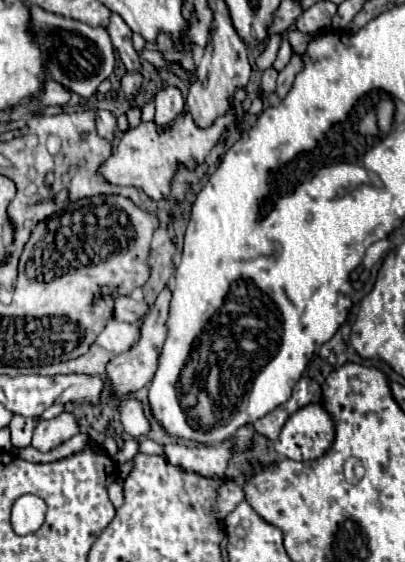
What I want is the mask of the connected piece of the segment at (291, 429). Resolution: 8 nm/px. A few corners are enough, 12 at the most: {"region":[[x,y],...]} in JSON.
{"region":[[320,404],[288,418],[274,448],[290,460],[314,460],[334,442]]}

